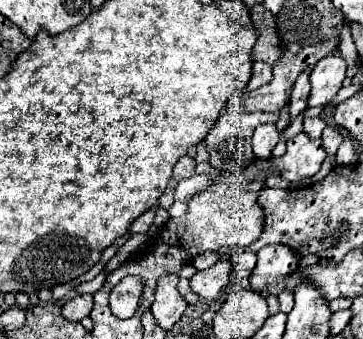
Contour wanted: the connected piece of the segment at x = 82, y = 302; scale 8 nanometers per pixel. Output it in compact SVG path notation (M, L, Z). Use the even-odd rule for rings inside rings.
M90 294L74 296L74 298L70 298L68 302L62 304L62 316L68 318L70 322L80 322L84 316L90 314L92 304L94 304L94 300L92 300Z

